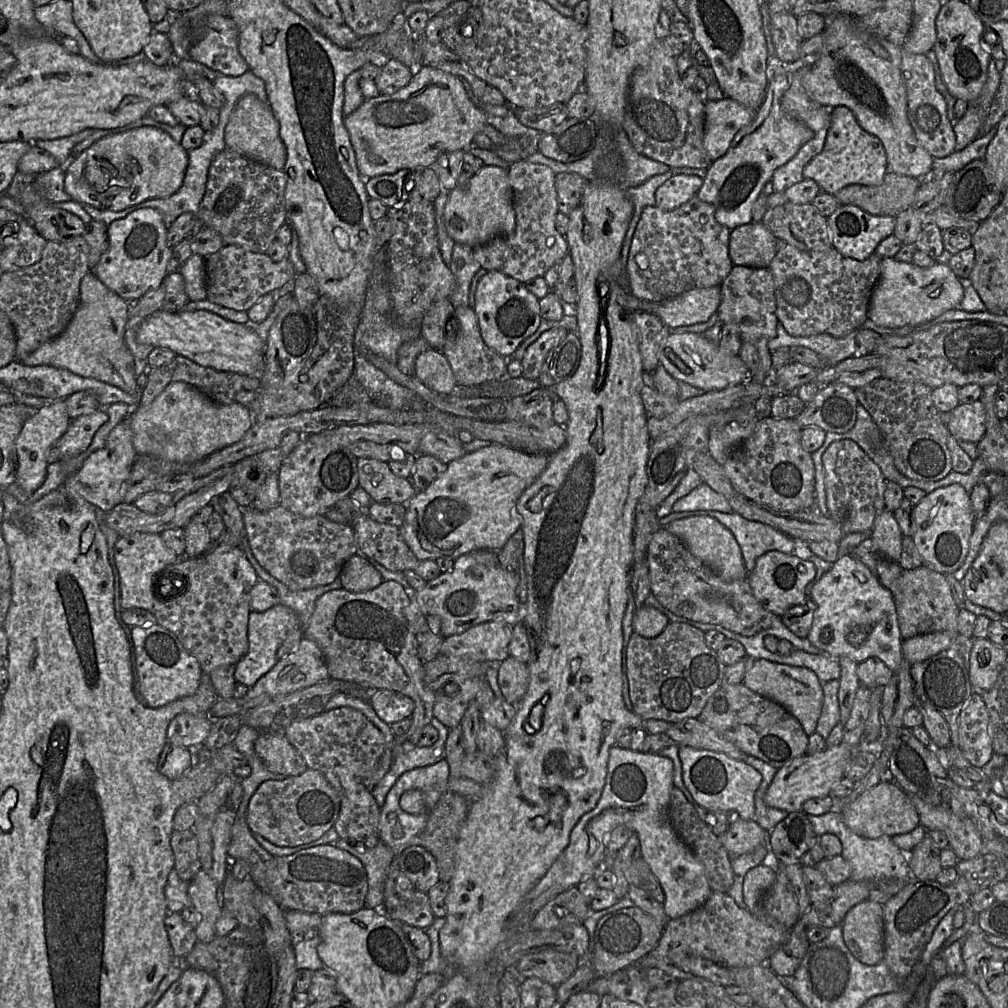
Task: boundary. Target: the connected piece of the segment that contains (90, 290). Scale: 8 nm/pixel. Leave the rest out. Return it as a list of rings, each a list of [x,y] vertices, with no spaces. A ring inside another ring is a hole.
[[[90,271],[81,280],[80,302],[65,331],[42,344],[21,363],[27,366],[50,365],[67,369],[79,376],[116,386],[128,394],[141,395],[141,389],[136,384],[134,357],[124,339],[128,319],[129,302],[107,288]]]

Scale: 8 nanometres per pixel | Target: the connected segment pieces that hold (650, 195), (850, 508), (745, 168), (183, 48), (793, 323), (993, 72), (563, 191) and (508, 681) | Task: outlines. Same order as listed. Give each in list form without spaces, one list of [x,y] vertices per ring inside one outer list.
[[[672,168],[663,174],[658,174],[649,178],[638,186],[625,189],[626,196],[632,202],[634,211],[621,248],[622,272],[625,270],[627,256],[629,256],[633,235],[635,233],[643,209],[647,206],[656,205],[656,190],[671,176],[673,176]]]
[[[853,440],[833,442],[822,456],[825,469],[826,506],[829,518],[834,520],[845,534],[870,532],[876,517],[885,509],[884,492],[886,482],[878,465]]]
[[[777,56],[767,59],[767,89],[753,120],[736,133],[727,152],[711,162],[706,177],[696,194],[715,208],[715,219],[733,230],[752,221],[752,208],[757,197],[771,181],[774,171],[788,162],[799,149],[814,137],[803,122],[790,118],[782,109],[782,97],[790,86],[790,69]]]
[[[169,13],[171,27],[168,36],[175,59],[192,60],[228,76],[240,76],[249,69],[238,49],[237,25],[230,17],[211,15],[204,21],[190,21],[190,18],[174,18],[174,15],[181,15],[181,13]]]
[[[786,244],[768,269],[774,278],[777,318],[787,333],[796,337],[829,334],[842,338],[857,331],[868,319],[870,298],[880,277],[882,258],[876,253],[863,261],[845,257],[834,247],[804,251]]]
[[[991,58],[988,65],[987,80],[979,98],[975,102],[968,103],[966,113],[954,125],[955,151],[963,150],[980,135],[981,125],[994,100],[1001,80],[1001,73],[995,64],[996,61]]]
[[[559,173],[555,177],[558,209],[569,216],[580,204],[588,180],[576,173]]]
[[[509,656],[500,662],[497,679],[504,699],[508,703],[516,705],[528,688],[528,664]]]

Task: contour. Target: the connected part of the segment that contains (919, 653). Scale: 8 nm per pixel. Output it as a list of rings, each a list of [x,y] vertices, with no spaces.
[[[932,632],[917,635],[902,641],[903,658],[911,665],[927,660],[953,645],[951,635],[945,632]]]

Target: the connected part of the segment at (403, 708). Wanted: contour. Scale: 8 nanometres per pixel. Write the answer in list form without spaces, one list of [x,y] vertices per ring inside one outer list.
[[[388,689],[372,690],[370,704],[379,718],[389,725],[411,716],[415,708],[410,697]]]

